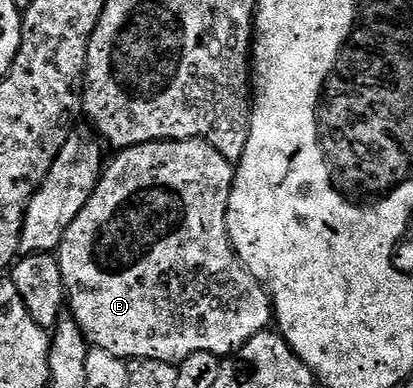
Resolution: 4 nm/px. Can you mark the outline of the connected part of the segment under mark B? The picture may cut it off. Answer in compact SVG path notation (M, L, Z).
M202 140L185 142L146 142L140 146L130 146L128 150L118 151L116 158L106 163L102 176L99 177L93 196L89 196L89 204L77 212L77 220L69 224L69 232L61 240L57 257L63 288L69 299L69 310L83 328L88 343L96 350L104 350L124 360L157 360L178 364L185 356L193 356L193 352L213 352L220 356L230 356L238 352L253 336L264 333L267 325L273 322L273 303L267 287L263 286L243 267L235 250L231 247L231 237L227 231L227 209L231 189L235 187L235 166L217 148Z

